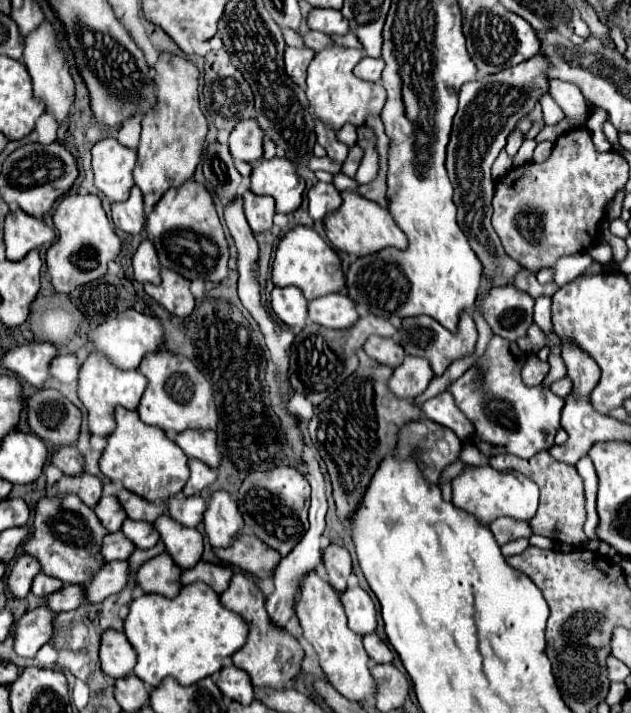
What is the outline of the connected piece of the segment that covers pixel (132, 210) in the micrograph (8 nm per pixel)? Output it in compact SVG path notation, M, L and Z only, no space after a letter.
M134 185L132 193L126 201L112 203L112 221L118 229L138 235L144 229L144 205L142 205L142 191Z

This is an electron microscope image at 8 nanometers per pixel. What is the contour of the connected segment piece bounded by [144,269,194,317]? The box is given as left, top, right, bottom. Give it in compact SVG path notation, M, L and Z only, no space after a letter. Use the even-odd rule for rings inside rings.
M166 269L160 273L160 277L162 277L162 283L160 283L158 287L146 283L146 285L144 285L144 291L146 291L156 303L160 303L168 313L172 313L172 315L176 315L176 317L186 317L186 315L190 315L192 309L194 309L194 297L192 297L192 293L190 293L190 283L188 283L186 279L182 279L182 275L178 275L178 273L174 273L174 271L166 271Z

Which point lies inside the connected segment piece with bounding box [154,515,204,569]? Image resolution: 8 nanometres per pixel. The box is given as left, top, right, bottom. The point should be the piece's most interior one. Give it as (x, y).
(184, 545)

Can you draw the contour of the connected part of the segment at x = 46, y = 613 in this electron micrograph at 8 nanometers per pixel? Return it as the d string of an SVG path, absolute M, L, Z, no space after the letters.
M48 607L26 611L14 627L14 651L20 657L34 657L42 645L52 637L54 613Z

